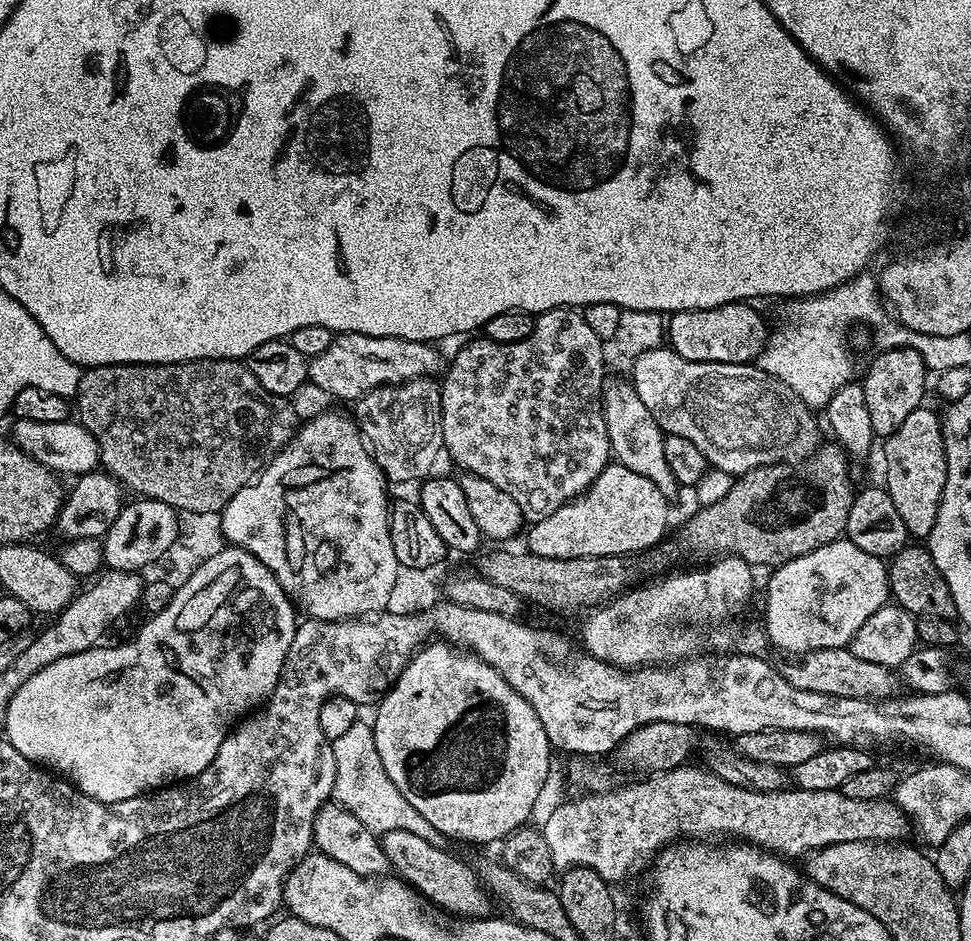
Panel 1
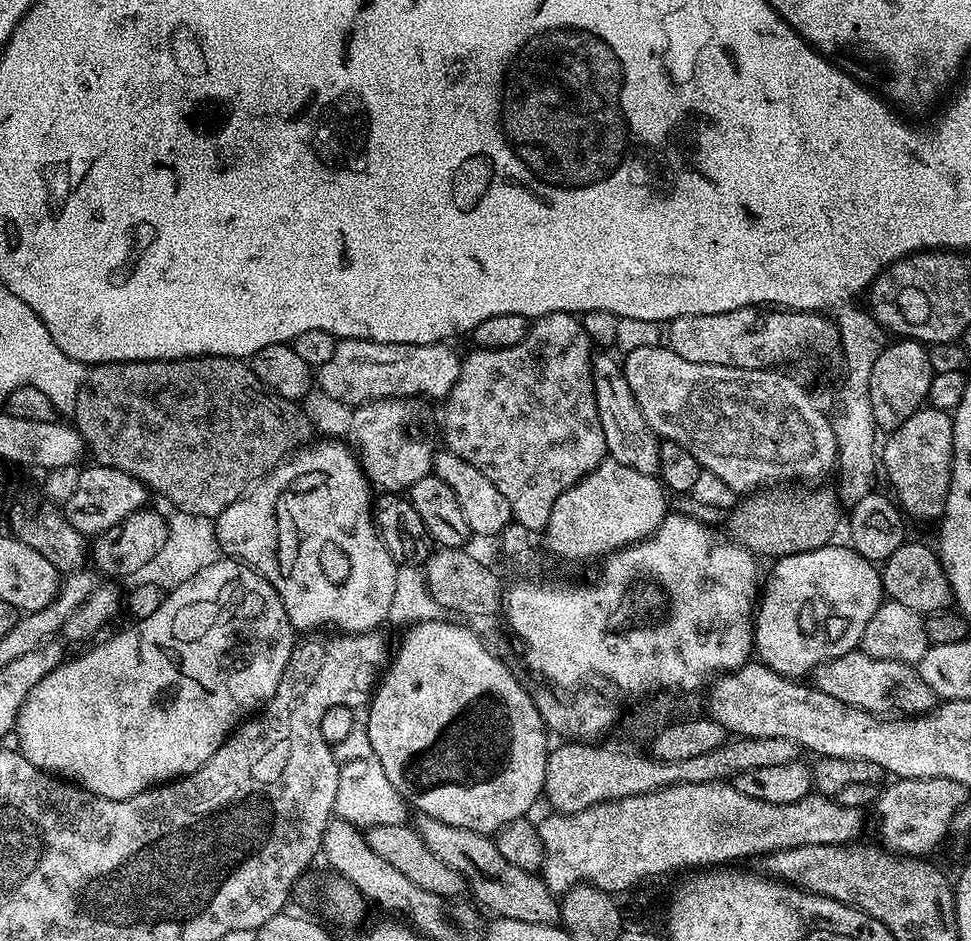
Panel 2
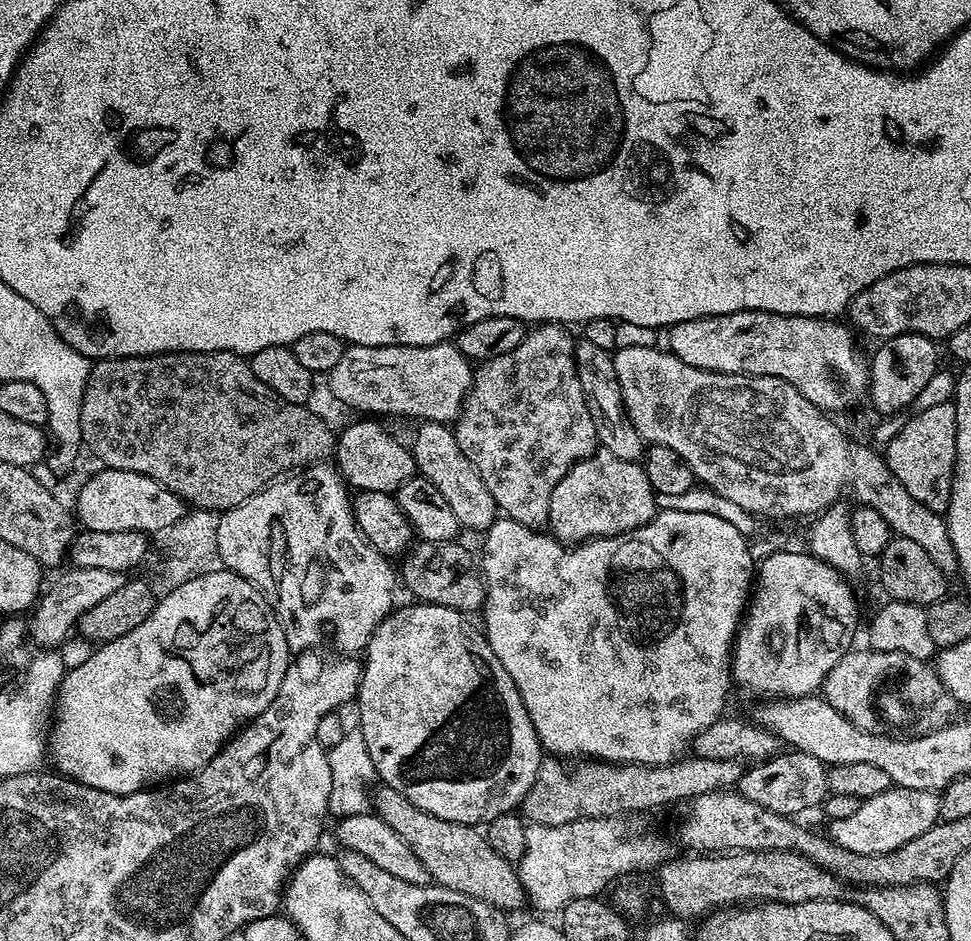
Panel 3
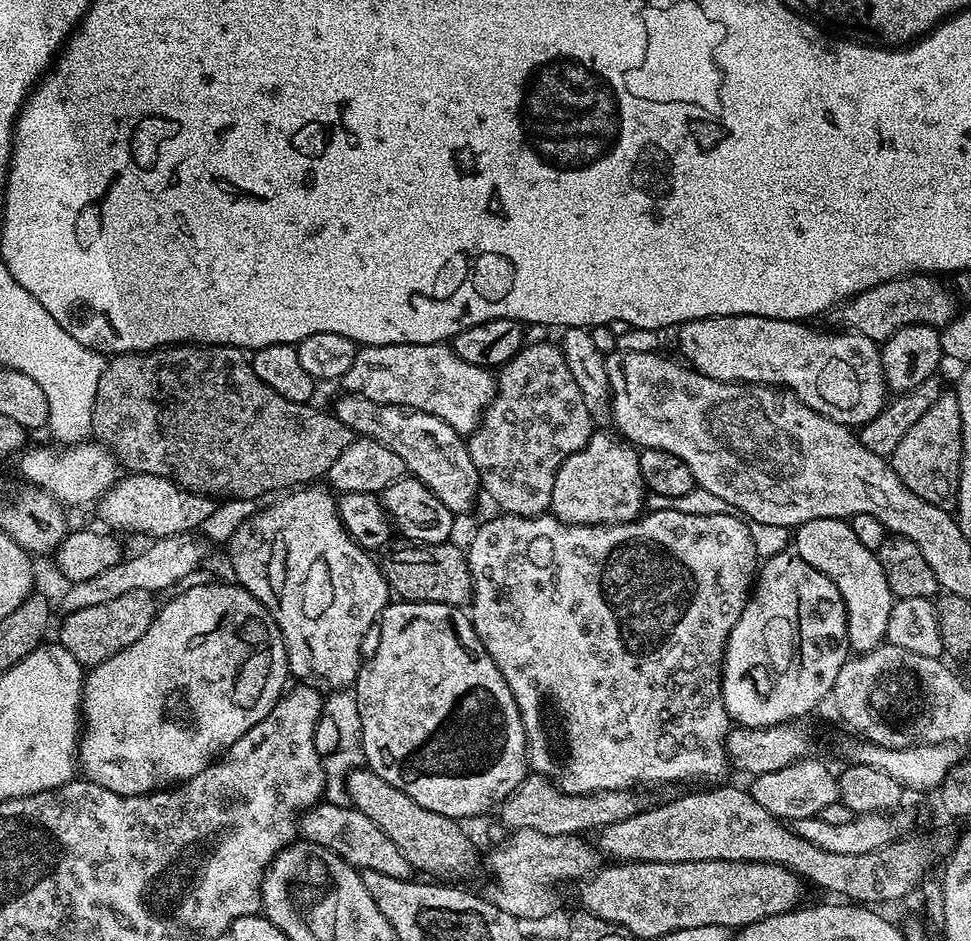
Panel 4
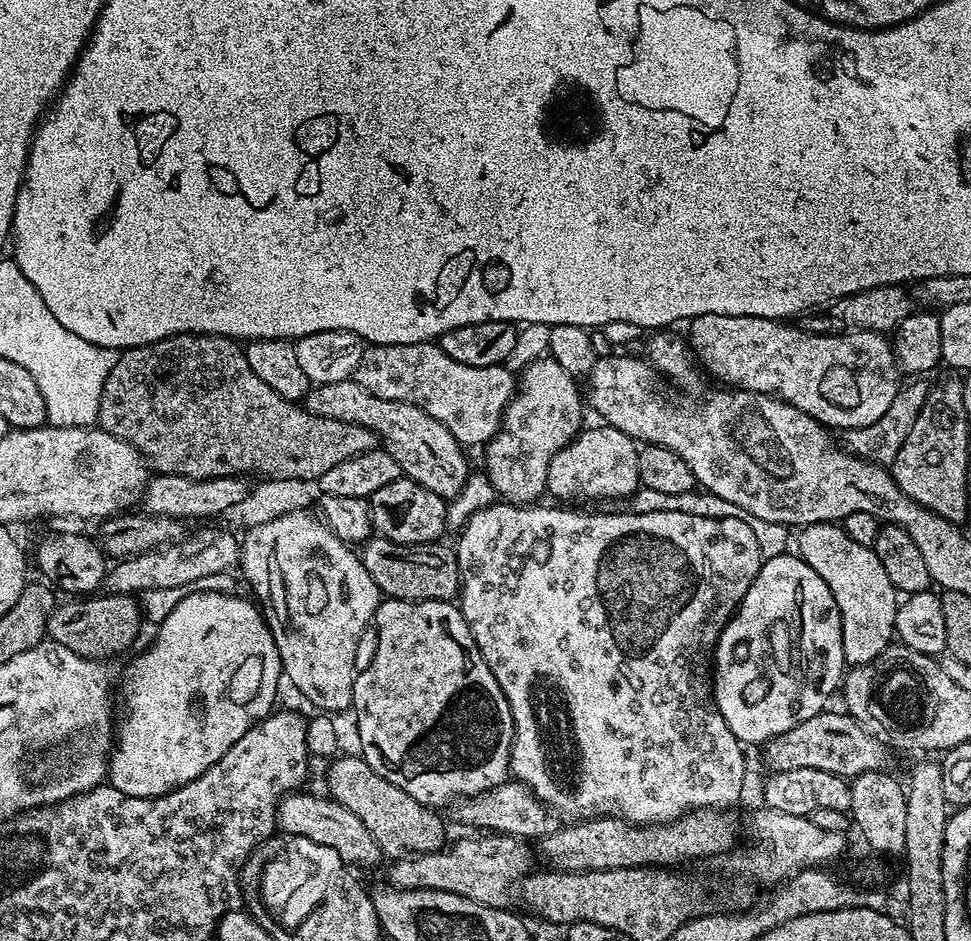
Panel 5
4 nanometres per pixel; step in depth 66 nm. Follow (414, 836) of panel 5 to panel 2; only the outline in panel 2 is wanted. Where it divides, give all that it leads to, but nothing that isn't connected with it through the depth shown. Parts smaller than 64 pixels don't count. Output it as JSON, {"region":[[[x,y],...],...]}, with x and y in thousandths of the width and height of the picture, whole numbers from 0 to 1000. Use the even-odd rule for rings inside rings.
{"region":[[[436,865],[427,868],[426,879],[438,899],[455,916],[468,925],[478,935],[481,947],[486,947],[485,955],[499,970],[508,969],[508,974],[529,980],[548,980],[550,982],[577,982],[577,962],[574,953],[560,942],[555,930],[538,925],[521,912],[513,903],[510,892],[506,887],[476,882]]]}

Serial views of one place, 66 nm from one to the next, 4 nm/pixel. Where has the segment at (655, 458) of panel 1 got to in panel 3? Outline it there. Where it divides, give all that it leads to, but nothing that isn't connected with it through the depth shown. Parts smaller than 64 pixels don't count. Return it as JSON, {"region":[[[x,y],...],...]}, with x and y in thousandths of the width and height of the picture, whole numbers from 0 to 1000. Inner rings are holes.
{"region":[[[597,359],[592,362],[595,403],[602,416],[608,441],[612,446],[617,475],[621,479],[633,482],[635,487],[658,490],[665,480],[665,469],[659,464],[647,443],[643,431],[641,410],[636,408],[636,397],[632,393],[631,375],[620,372],[612,363]]]}

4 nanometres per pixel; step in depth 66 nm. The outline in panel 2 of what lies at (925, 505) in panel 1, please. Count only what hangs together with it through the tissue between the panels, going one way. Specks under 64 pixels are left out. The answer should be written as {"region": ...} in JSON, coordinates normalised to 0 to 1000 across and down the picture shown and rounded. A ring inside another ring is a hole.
{"region":[[[949,431],[944,438],[937,440],[929,453],[918,456],[915,469],[910,472],[910,489],[908,485],[908,502],[915,505],[915,510],[919,513],[919,519],[923,522],[922,535],[936,549],[943,553],[967,554],[972,547],[972,535],[976,518],[980,511],[980,444],[971,434],[961,434],[959,431]]]}

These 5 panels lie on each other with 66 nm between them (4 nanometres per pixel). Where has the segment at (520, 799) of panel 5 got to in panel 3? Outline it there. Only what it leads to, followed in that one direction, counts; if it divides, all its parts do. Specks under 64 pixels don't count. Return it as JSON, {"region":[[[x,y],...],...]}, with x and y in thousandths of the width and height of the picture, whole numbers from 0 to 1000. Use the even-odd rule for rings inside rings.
{"region":[[[714,802],[713,808],[701,806],[691,812],[628,812],[625,810],[597,810],[594,816],[584,816],[577,806],[560,806],[550,827],[550,835],[542,844],[538,863],[549,876],[579,878],[583,874],[595,874],[606,869],[646,868],[646,863],[667,863],[670,859],[684,859],[687,854],[696,854],[699,850],[712,852],[716,846],[753,838],[761,834],[767,813],[761,808],[736,808]]]}

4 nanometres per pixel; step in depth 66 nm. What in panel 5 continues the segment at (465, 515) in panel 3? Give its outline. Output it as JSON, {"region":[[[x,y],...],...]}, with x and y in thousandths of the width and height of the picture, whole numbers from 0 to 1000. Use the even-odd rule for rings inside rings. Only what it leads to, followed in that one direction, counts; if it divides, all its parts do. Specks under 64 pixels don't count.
{"region":[[[364,402],[318,411],[311,433],[319,440],[327,440],[327,444],[344,444],[344,448],[377,453],[377,457],[386,461],[402,487],[410,491],[413,503],[419,509],[439,516],[439,521],[447,521],[447,525],[458,529],[473,527],[482,510],[484,496],[478,486],[479,477],[468,465],[468,461],[463,461],[463,457],[451,448],[451,444],[443,444],[443,440],[428,429],[389,423],[389,419],[381,419],[377,410]]]}

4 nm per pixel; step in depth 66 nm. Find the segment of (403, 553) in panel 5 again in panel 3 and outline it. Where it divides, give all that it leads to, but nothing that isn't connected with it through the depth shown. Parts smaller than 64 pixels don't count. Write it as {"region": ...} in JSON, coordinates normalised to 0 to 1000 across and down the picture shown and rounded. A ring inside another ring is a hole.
{"region":[[[433,576],[419,588],[412,601],[412,614],[419,625],[425,629],[429,639],[438,642],[450,642],[467,646],[479,652],[493,651],[498,644],[498,613],[495,605],[486,595],[482,595],[482,587],[474,579],[474,576],[458,576],[446,578],[444,576]]]}

